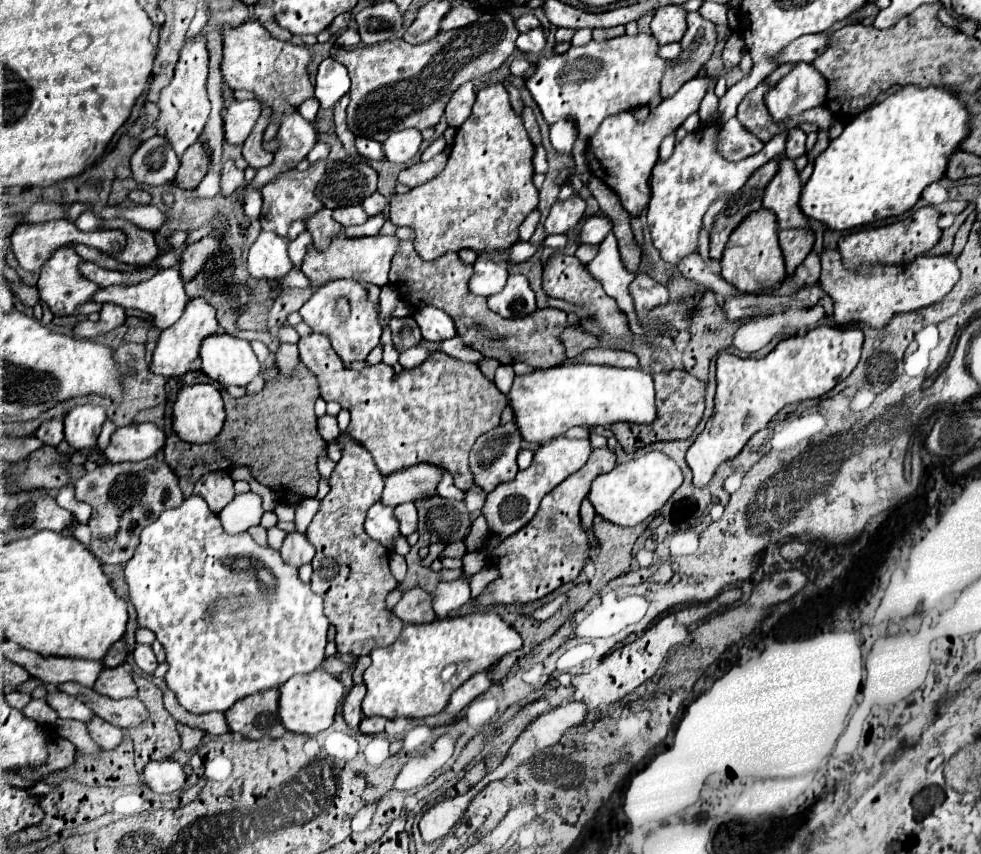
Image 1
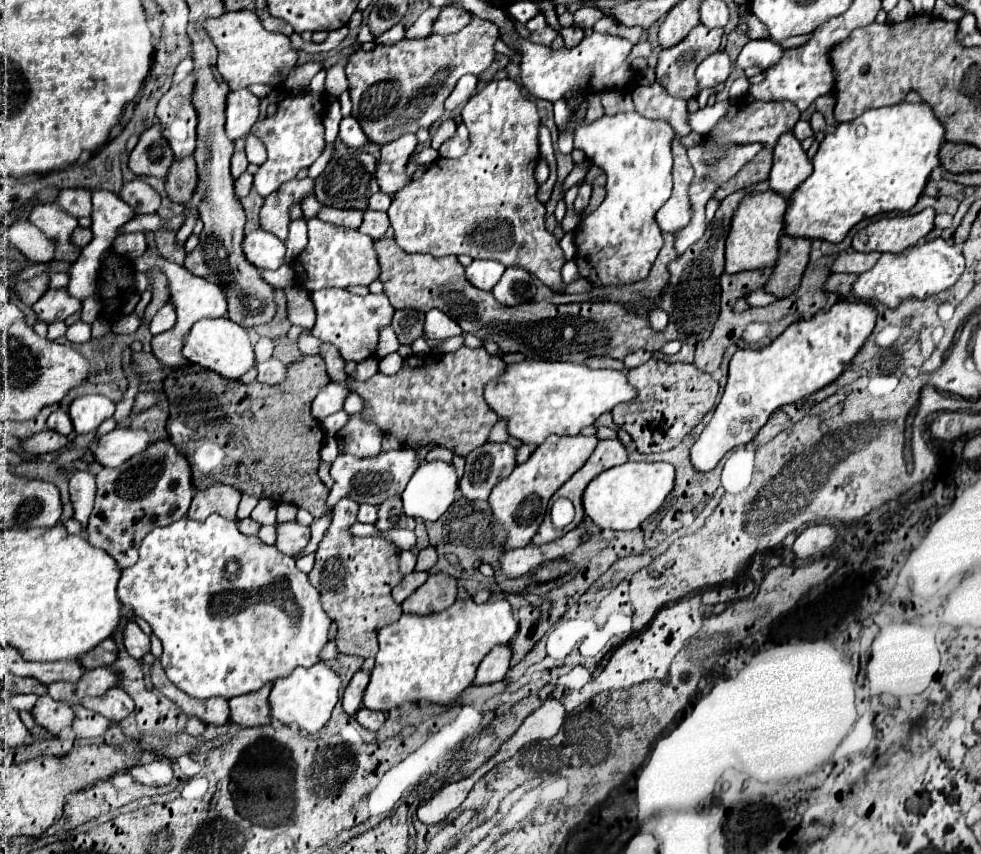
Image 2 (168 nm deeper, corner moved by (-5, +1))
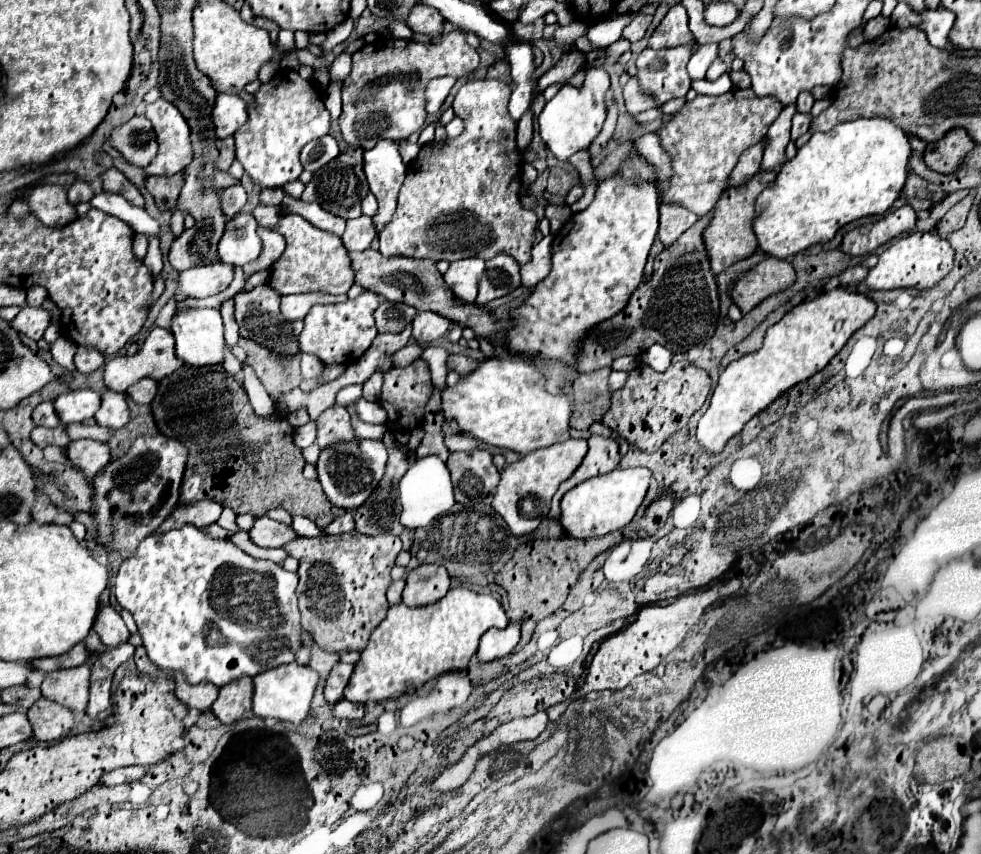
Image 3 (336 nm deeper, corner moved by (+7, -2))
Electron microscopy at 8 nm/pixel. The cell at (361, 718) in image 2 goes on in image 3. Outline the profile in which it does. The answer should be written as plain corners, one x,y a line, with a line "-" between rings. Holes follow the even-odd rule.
346,698
338,700
334,706
332,706
332,714
336,718
346,718
346,720
358,720
364,716
364,704
354,704

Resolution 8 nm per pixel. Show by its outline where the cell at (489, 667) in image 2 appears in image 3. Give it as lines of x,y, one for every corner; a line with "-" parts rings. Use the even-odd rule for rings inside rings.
510,622
504,630
492,628
484,632
484,638
480,638
480,650
478,650
480,662
492,662
502,656
508,656
518,644
518,640
520,640
520,622

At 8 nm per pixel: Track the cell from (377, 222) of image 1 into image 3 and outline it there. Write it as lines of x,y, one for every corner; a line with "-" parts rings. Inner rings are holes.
360,216
354,220
346,222
346,230
342,234
342,244
346,250
366,250
370,248
370,242
374,238
374,230
372,230
372,218
368,216

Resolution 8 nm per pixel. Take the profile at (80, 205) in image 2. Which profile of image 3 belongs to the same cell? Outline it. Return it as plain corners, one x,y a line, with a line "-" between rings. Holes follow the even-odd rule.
78,180
74,182
70,188
68,188
68,200
76,206
80,202
90,202
90,198
94,196
94,190
90,186
90,182
84,182
84,180

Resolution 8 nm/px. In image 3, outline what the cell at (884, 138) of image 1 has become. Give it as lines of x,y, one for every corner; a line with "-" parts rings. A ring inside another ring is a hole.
884,118
852,120
852,122
844,122
844,124
834,126
832,132
816,132
816,134
812,134
812,138
810,138
802,148
798,148
796,156
794,156
792,160
788,160
788,162
782,164
782,168
780,168
776,180
772,182
772,186
768,186
768,188
756,198
754,234
756,234
756,240
758,240
758,248
760,248
762,252
766,252
768,256
772,256
772,258
784,260
784,258
794,256
794,254
798,254
798,252
802,252
802,250
806,250
806,248
810,248
810,246
814,246
814,244
824,244
824,242
832,240
834,234
838,232
838,228
842,228
842,226
846,226
846,224
850,224
850,222
854,222
854,220
858,220
858,218
884,214
884,212
892,206
892,202
900,196
900,190
902,190
902,186
904,186
904,182
906,182
906,176
908,176
908,172
910,172
910,168
908,168
910,154
912,154
912,148
910,148
908,136
906,136
900,128
896,128
892,122
884,120

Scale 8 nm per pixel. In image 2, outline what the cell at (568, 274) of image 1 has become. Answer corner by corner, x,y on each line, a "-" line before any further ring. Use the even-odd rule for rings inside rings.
500,79
500,81
490,81
482,91
478,91
462,109
462,121
464,125
468,127
470,131
470,147
466,151
466,155
462,155
460,159
436,159
430,169
424,173
422,179
418,181
412,181
410,185
406,185
404,189
400,189
396,193
396,199
392,201
390,209
388,209
388,217
390,217
390,225
394,227
396,235
394,239
398,241
398,245
408,251
408,253
428,253
428,255
434,255
434,257
444,257
444,255
470,255
472,259
494,259
494,261
500,261
502,265
506,267
524,267
528,273
536,275
546,287
550,287
554,293
562,293
564,289
564,281
562,281
562,267
566,263
564,259
564,251
560,249
558,245
558,239
554,239
554,235
550,235
546,229
544,229
544,215
546,215
546,209
544,209
544,203
540,203
536,199
536,191
538,191
538,183
534,181
534,167
538,163
538,125
540,125
540,117
538,117
538,111
536,111
536,105
528,99
522,97
522,91
520,87
512,81
512,79

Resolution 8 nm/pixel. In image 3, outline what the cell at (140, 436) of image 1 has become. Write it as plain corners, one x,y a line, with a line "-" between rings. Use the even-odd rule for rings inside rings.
94,440
70,442
66,448
66,456
72,462
72,466
80,468
88,476
88,480
94,478
110,462
108,446

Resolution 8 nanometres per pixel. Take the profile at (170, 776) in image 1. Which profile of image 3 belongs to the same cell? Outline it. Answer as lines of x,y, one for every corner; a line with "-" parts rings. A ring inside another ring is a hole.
128,766
128,768
116,768
110,770
110,774
104,774
100,778
100,784
104,786
118,786
118,784
130,784
134,780
140,780
144,776
144,766

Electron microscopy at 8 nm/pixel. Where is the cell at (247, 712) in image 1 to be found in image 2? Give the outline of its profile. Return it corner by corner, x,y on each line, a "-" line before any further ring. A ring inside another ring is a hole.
266,683
260,691
254,691
252,695
242,695
236,699
230,699
230,721
238,723
242,727
260,727
270,725
270,695
272,683

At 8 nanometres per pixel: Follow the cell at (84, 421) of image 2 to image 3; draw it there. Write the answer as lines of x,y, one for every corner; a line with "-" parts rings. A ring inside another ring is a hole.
90,388
70,390
54,400
54,408
62,424
82,422
84,418
92,418
100,408
100,394

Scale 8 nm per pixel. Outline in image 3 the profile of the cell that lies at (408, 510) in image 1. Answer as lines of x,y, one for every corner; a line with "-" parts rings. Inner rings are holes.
394,442
390,446
390,458
386,462
386,474
372,492
372,496
364,502
364,506
352,512
356,522
356,530
366,536
378,534
394,534
400,536
404,526
400,524
400,498
398,498
398,482
400,476
408,470
408,462
404,452

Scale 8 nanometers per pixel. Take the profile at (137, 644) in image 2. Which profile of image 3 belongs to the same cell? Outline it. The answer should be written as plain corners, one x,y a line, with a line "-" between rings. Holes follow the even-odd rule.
100,604
98,616
94,622
94,630
100,636
100,640
104,642
104,646
108,646
108,648
114,648
114,646
126,642
130,636
122,616
110,604

